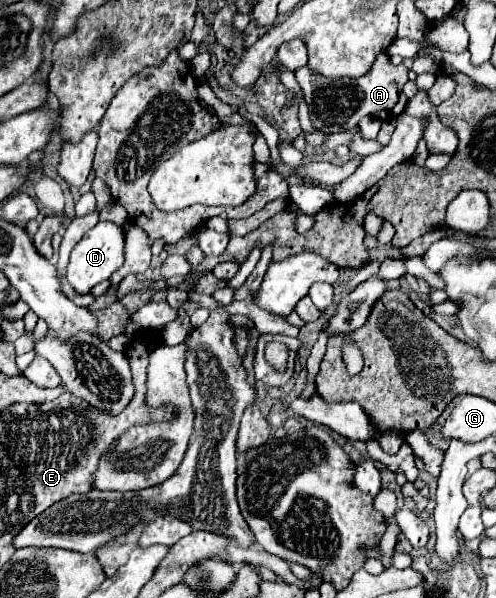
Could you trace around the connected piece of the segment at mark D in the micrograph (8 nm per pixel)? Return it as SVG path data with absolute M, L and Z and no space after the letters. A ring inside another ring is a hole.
M99 222L73 248L65 276L79 294L87 294L95 284L107 280L115 270L119 270L123 266L123 262L125 262L125 232L123 232L123 228L117 226L115 222Z

